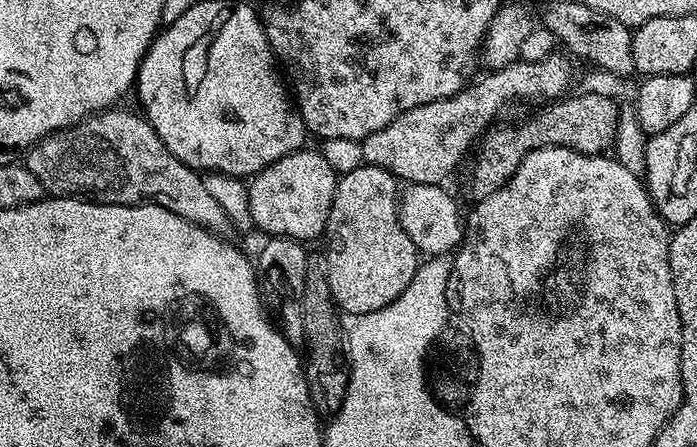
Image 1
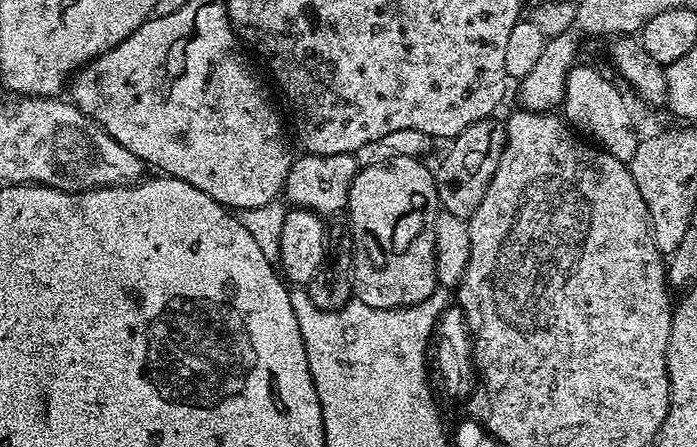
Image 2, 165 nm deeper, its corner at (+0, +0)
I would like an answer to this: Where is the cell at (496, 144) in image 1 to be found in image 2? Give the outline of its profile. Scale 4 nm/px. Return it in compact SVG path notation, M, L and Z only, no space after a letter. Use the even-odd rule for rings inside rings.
M496 118L474 122L474 126L466 126L462 134L455 136L451 141L452 149L445 154L444 161L434 168L436 189L443 211L468 220L474 210L482 206L482 198L486 198L486 190L498 170L507 137L507 127L501 121L499 124Z

